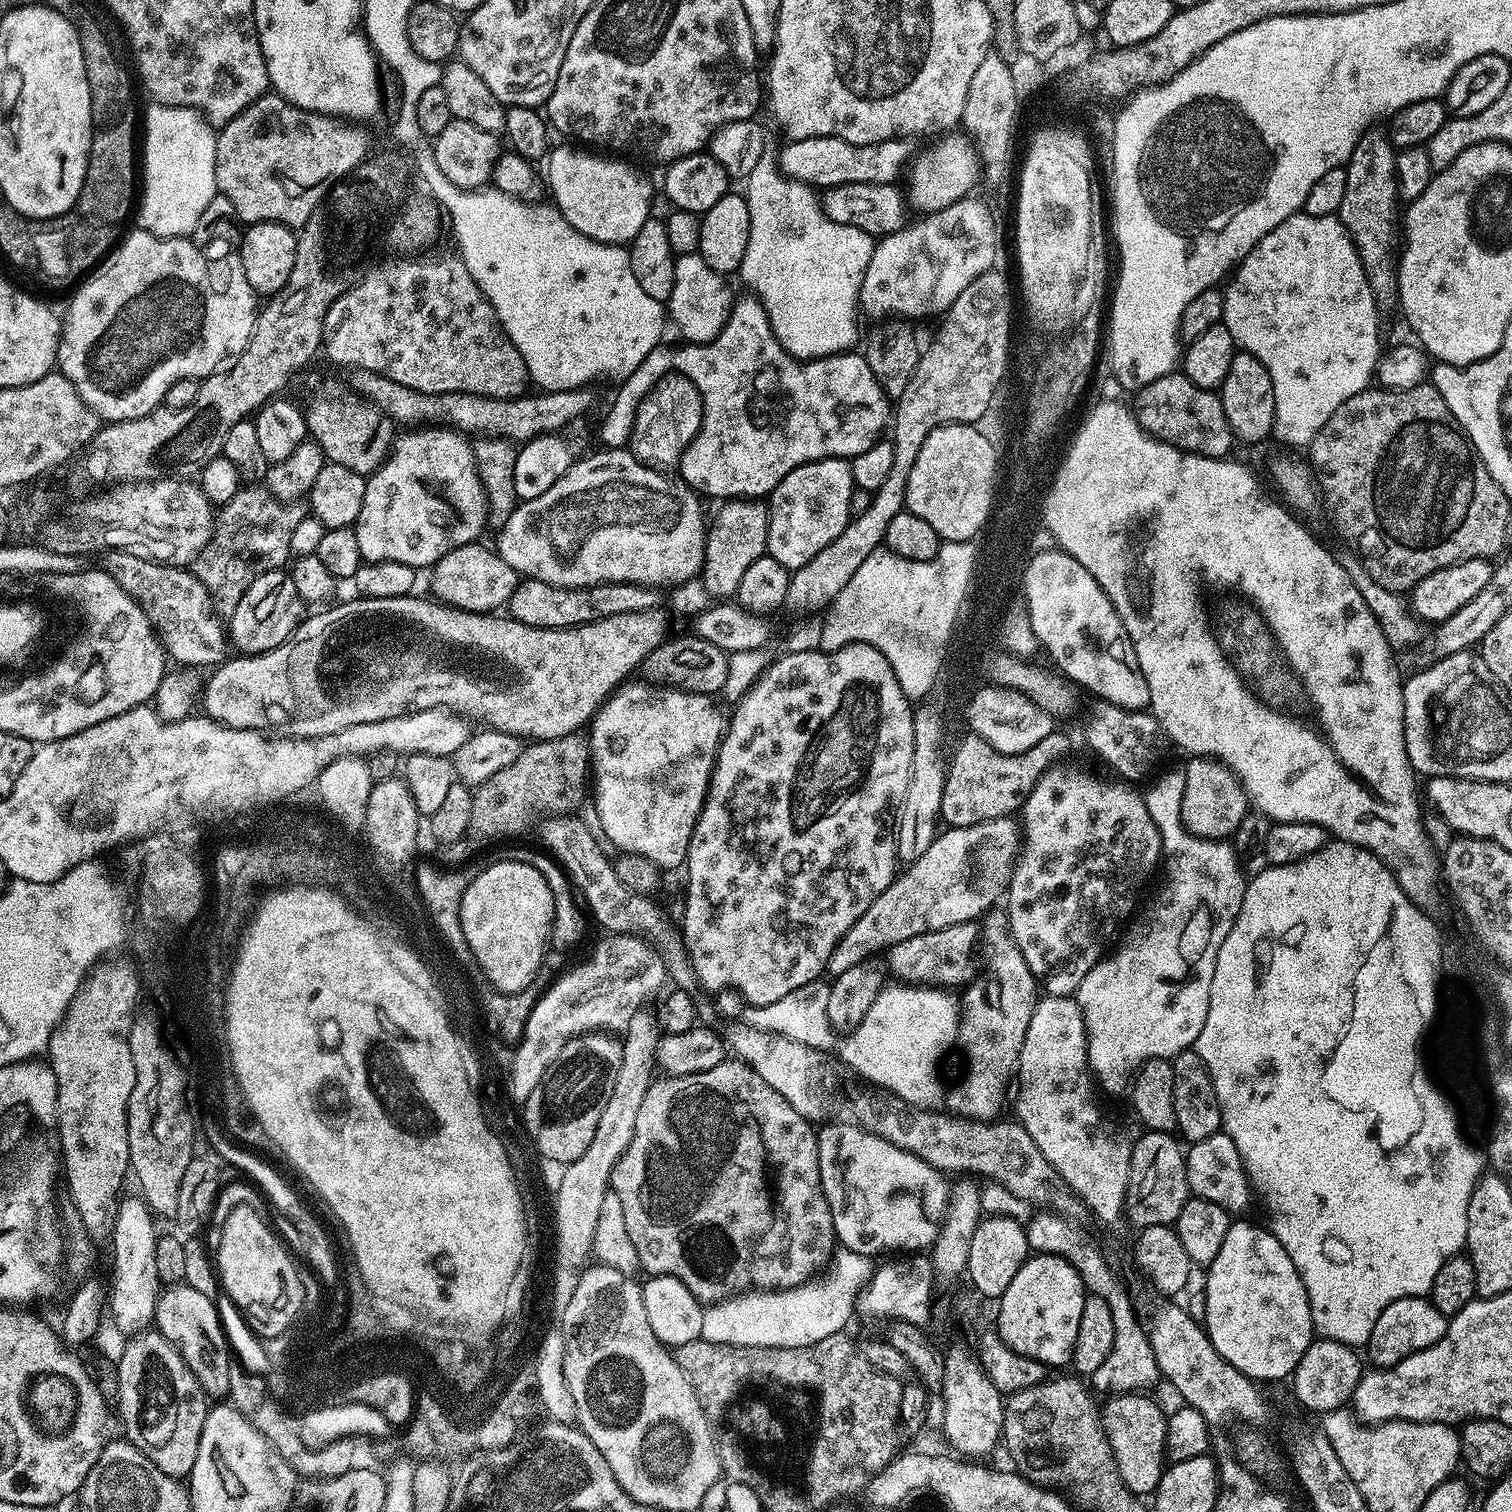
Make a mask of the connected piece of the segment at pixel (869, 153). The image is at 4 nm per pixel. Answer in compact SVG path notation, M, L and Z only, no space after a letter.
M815 136L788 140L785 148L779 149L778 162L785 175L820 190L839 184L896 184L904 163L912 156L912 143L911 139L901 138L877 144L851 144L842 138Z

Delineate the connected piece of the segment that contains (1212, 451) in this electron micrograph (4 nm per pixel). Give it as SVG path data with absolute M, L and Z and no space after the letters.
M1174 371L1168 376L1158 378L1154 382L1139 389L1140 396L1134 403L1134 411L1136 421L1141 424L1145 432L1162 440L1166 444L1172 444L1175 448L1180 448L1183 452L1194 452L1197 456L1215 456L1224 458L1229 455L1228 452L1234 445L1234 437L1230 430L1230 422L1226 422L1226 414L1222 410L1222 402L1219 395L1213 389L1199 388L1194 386L1194 382L1190 382L1190 378L1186 378L1179 371Z

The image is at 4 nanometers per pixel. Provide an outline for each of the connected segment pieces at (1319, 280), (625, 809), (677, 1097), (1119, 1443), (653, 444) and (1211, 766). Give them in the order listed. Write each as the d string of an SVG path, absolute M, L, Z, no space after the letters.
M1301 210L1296 215L1286 218L1286 222L1274 226L1274 230L1270 230L1270 234L1266 234L1266 238L1262 238L1262 242L1258 242L1258 246L1254 246L1254 250L1250 250L1250 254L1246 254L1244 261L1236 265L1227 284L1228 288L1223 289L1226 309L1226 319L1223 323L1226 330L1230 330L1230 338L1234 338L1237 349L1258 358L1258 362L1262 362L1262 366L1266 366L1266 374L1270 374L1270 382L1274 386L1275 439L1278 438L1282 443L1289 444L1292 447L1289 449L1292 450L1300 450L1296 448L1302 447L1303 444L1304 447L1311 445L1318 430L1322 430L1322 426L1326 426L1326 422L1330 422L1334 410L1338 410L1338 406L1342 406L1342 402L1354 398L1354 394L1365 391L1369 387L1368 382L1373 381L1376 364L1382 355L1380 312L1376 309L1378 301L1366 278L1366 270L1362 266L1362 258L1358 254L1356 243L1352 241L1352 235L1340 221L1339 215L1307 216Z
M633 679L625 682L604 701L596 710L596 715L590 721L592 737L587 737L586 743L590 749L590 776L596 779L596 816L600 819L600 828L604 836L620 852L642 854L642 858L650 858L661 870L676 868L685 863L688 858L690 838L694 834L696 819L704 809L704 799L708 797L708 784L712 781L712 768L716 765L716 751L720 748L721 739L726 731L726 716L716 709L716 700L711 696L703 696L697 692L684 692L680 688L661 686L658 683L645 682L643 679Z
M725 1058L718 1066L714 1066L714 1070L665 1081L654 1082L648 1088L642 1110L638 1110L634 1138L614 1166L610 1181L611 1191L616 1192L622 1202L626 1231L630 1233L630 1242L634 1242L634 1250L638 1250L641 1269L648 1276L678 1278L678 1282L682 1282L682 1286L686 1286L686 1290L690 1290L690 1294L694 1294L694 1298L704 1306L749 1290L793 1288L811 1280L828 1262L834 1248L832 1215L820 1185L818 1142L813 1125L804 1120L802 1114L798 1114L798 1110L794 1110L790 1102L786 1102L786 1098L782 1098L774 1086L765 1082L751 1065L739 1058Z
M1116 1394L1102 1408L1108 1441L1114 1450L1122 1482L1131 1492L1144 1498L1155 1493L1166 1469L1166 1441L1168 1422L1163 1412L1148 1394Z
M668 372L640 400L632 420L628 450L640 463L657 470L677 467L704 420L698 388L680 372Z
M1192 756L1189 761L1189 764L1183 765L1186 782L1182 790L1182 822L1188 832L1195 836L1227 841L1234 836L1240 821L1250 809L1250 801L1240 784L1240 777L1231 772L1223 761L1211 756Z

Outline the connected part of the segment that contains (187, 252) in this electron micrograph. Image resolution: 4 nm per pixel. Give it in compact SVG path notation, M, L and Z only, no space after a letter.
M143 230L135 231L130 233L125 240L123 237L112 251L92 269L87 279L75 289L77 292L73 294L72 301L68 304L68 313L63 313L62 316L60 345L56 355L58 370L78 390L80 397L88 403L90 408L96 411L96 415L104 422L142 418L163 405L166 390L170 390L170 386L174 386L174 382L178 382L182 378L194 378L203 381L221 366L227 365L229 361L239 356L250 342L258 315L258 303L256 304L258 293L252 289L250 282L246 280L246 270L242 270L239 255L224 256L221 260L216 260L211 264L204 257L205 253L197 244L193 244L191 239L179 236L155 236Z

